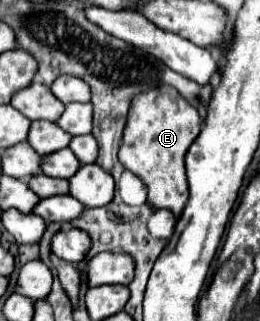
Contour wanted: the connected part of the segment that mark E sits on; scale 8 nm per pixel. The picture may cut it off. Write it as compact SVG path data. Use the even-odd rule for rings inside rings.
M161 86L147 94L135 96L129 120L123 132L123 142L119 148L121 164L133 172L147 186L147 204L155 210L167 208L175 218L181 216L185 202L189 198L187 178L185 178L185 152L199 134L199 114L197 110L171 86Z

